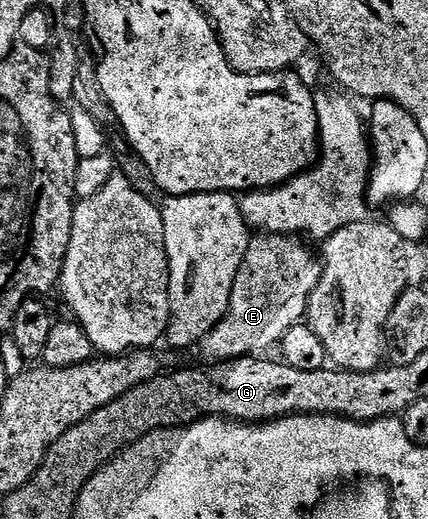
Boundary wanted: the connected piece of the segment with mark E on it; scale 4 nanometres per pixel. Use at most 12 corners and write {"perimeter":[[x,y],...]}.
{"perimeter":[[296,235],[249,240],[209,362],[263,354],[305,320],[322,261]]}

